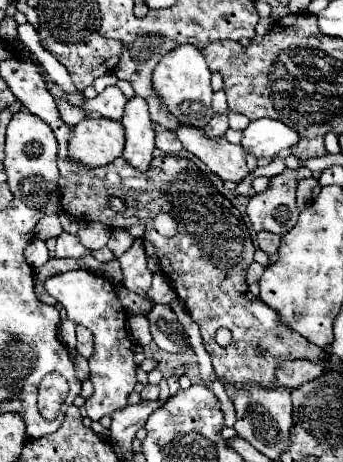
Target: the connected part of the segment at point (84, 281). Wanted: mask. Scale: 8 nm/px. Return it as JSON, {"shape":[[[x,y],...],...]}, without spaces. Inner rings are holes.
{"shape":[[[75,269],[67,273],[53,275],[45,281],[45,289],[51,297],[55,297],[67,311],[67,317],[75,325],[87,327],[95,337],[95,355],[89,359],[91,369],[91,381],[95,385],[95,393],[91,399],[87,399],[85,409],[91,421],[99,421],[105,415],[111,415],[117,409],[127,407],[127,399],[133,393],[133,387],[137,383],[135,375],[135,361],[133,361],[133,343],[125,329],[125,311],[121,311],[121,303],[115,295],[113,283],[97,273],[91,273],[87,269]]]}

